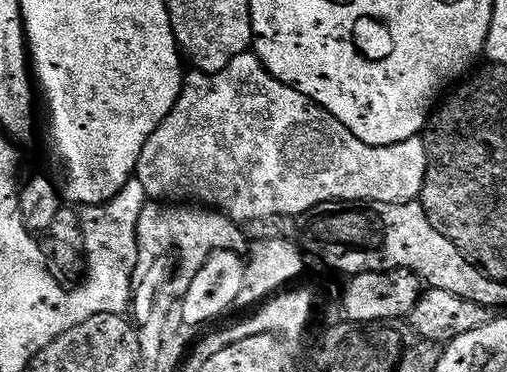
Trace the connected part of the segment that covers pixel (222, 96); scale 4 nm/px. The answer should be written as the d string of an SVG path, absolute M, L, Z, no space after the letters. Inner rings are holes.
M250 51L231 59L231 63L227 63L227 67L223 67L223 71L218 73L193 71L186 76L185 84L181 87L181 94L171 115L167 115L167 119L163 119L163 123L157 128L155 135L151 135L151 139L147 139L147 147L143 147L143 155L139 155L135 178L143 183L147 197L154 202L185 203L190 201L200 203L202 206L225 214L232 221L247 223L251 219L267 219L271 215L283 215L295 219L311 207L328 201L378 201L379 203L404 205L406 201L415 201L420 198L428 166L429 146L420 136L394 145L363 143L363 139L355 139L355 135L351 135L351 131L347 131L347 127L343 127L343 123L339 123L339 119L335 119L322 105L317 104L307 95L279 83L279 79L275 79L265 70L265 64L257 58L256 53Z

